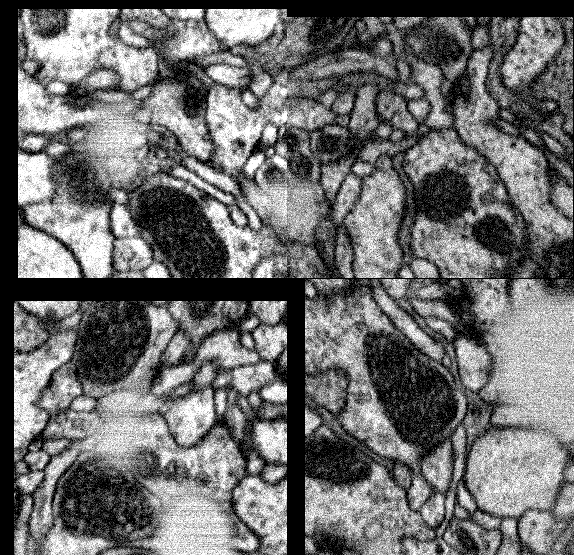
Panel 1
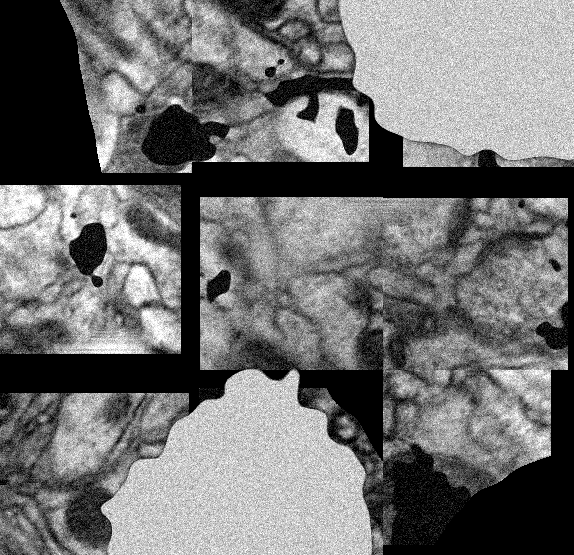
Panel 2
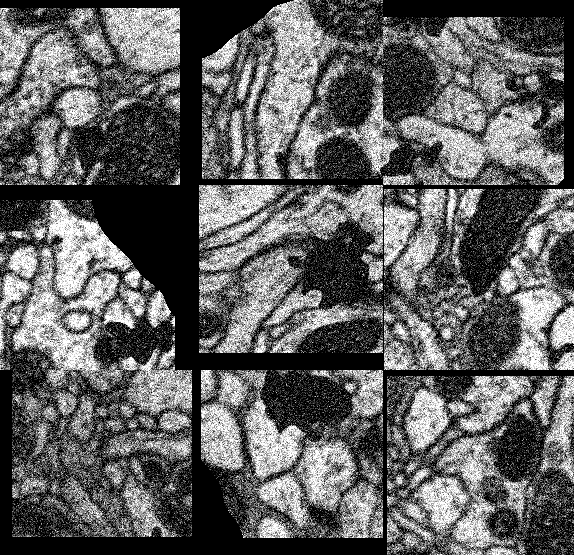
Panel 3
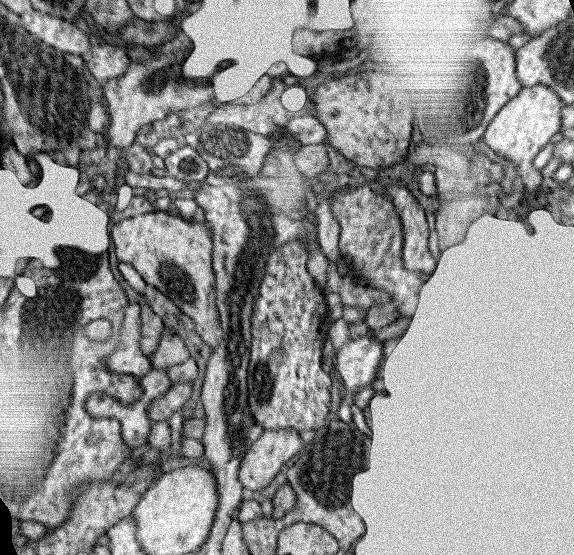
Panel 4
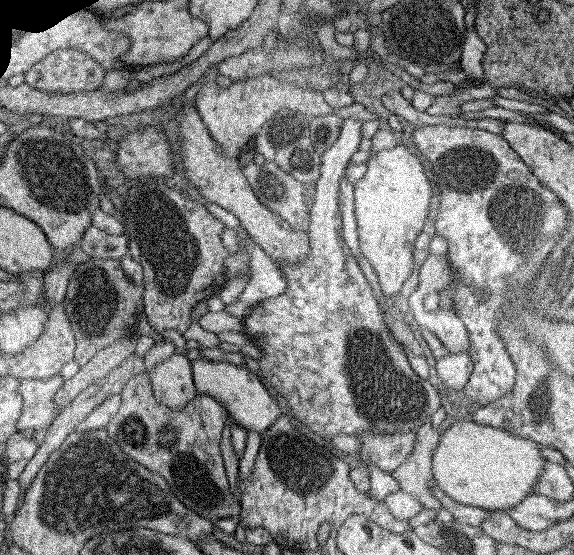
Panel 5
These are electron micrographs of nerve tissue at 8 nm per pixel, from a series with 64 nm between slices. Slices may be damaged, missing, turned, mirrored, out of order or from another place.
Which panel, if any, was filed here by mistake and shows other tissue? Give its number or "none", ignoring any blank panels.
none

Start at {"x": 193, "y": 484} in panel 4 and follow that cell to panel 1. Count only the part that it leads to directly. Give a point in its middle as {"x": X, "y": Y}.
{"x": 507, "y": 473}

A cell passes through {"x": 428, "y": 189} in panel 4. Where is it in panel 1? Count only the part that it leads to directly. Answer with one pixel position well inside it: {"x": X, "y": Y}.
{"x": 124, "y": 226}

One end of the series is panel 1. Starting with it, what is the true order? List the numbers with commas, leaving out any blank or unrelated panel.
1, 3, 5, 2, 4

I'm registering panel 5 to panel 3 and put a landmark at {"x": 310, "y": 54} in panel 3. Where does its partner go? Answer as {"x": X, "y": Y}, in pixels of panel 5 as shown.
{"x": 569, "y": 195}

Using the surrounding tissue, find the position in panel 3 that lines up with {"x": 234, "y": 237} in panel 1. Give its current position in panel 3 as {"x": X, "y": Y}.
{"x": 293, "y": 333}

